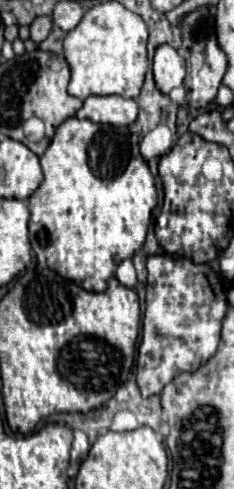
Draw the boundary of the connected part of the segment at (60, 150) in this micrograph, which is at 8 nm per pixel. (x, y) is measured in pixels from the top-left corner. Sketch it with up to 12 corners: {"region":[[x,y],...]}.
{"region":[[70,117],[40,157],[30,233],[104,291],[158,203],[138,145]]}

